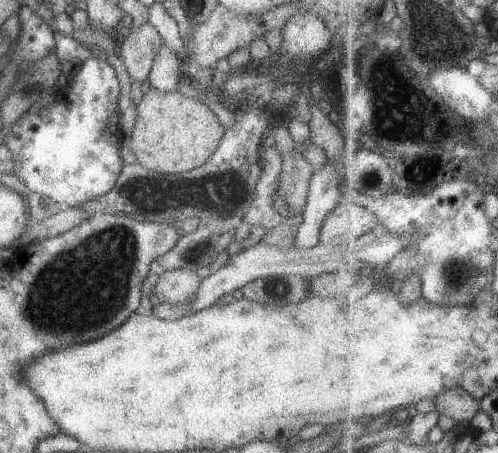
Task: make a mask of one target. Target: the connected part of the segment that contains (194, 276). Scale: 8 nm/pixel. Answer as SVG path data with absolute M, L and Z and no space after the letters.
M173 264L158 276L154 294L160 303L181 303L196 292L200 273L186 270L180 264Z

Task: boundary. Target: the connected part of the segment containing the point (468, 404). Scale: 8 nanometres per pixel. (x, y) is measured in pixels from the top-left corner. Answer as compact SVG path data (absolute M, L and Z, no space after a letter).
M460 387L442 393L436 399L436 411L446 415L456 423L468 424L482 409L480 401Z

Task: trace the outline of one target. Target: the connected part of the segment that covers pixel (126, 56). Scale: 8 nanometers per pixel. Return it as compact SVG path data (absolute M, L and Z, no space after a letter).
M149 23L125 31L125 38L119 46L119 59L131 82L137 81L141 84L145 81L153 56L161 44L159 34Z

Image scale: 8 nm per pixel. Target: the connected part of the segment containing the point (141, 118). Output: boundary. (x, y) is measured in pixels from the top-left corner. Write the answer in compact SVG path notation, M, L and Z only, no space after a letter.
M150 86L135 107L137 116L130 134L129 148L135 155L136 162L147 171L153 171L159 175L179 175L191 171L193 168L202 166L211 157L223 137L224 129L213 112L201 101L183 96L177 90L159 91Z

